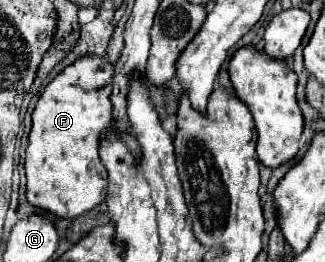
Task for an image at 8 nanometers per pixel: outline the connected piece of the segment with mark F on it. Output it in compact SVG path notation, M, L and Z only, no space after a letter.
M85 55L79 61L67 65L43 91L33 109L33 127L29 133L29 145L25 155L27 173L27 201L33 207L53 213L55 217L75 219L77 215L97 207L105 199L107 171L99 159L99 137L109 127L111 103L109 91L113 79L113 65L105 57Z

